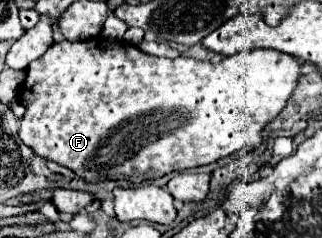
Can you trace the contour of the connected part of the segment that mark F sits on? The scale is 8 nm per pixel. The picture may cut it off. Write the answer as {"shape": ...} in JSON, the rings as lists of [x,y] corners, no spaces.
{"shape":[[[93,37],[87,41],[53,43],[45,55],[27,67],[27,79],[19,99],[27,107],[19,137],[37,155],[53,159],[73,169],[85,181],[131,179],[135,183],[161,177],[171,171],[183,171],[213,163],[241,149],[261,145],[261,129],[277,117],[293,95],[301,61],[275,49],[253,49],[229,55],[219,63],[193,57],[151,57],[125,41],[107,41]]]}

